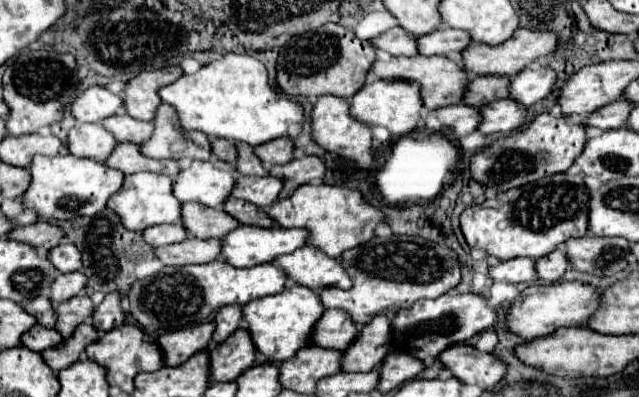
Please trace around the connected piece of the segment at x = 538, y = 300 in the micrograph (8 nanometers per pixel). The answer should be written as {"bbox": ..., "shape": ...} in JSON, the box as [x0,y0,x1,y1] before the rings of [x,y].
{"bbox":[506,283,598,339],"shape":[[[552,283],[552,285],[532,285],[526,287],[520,297],[510,305],[508,317],[506,317],[506,329],[522,339],[534,339],[538,335],[548,335],[550,331],[558,327],[574,327],[586,323],[590,311],[594,311],[598,303],[598,291],[580,283]]]}

